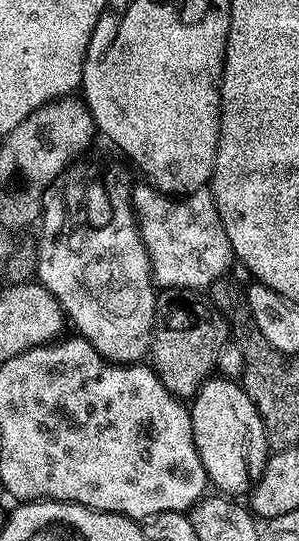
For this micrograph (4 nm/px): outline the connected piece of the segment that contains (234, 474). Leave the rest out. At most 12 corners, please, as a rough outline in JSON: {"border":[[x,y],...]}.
{"border":[[238,380],[190,402],[197,455],[220,494],[250,494],[267,436]]}

